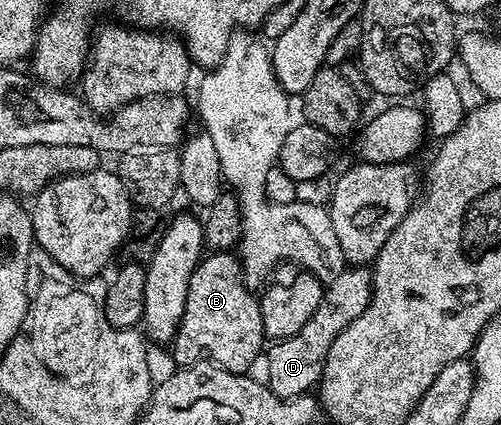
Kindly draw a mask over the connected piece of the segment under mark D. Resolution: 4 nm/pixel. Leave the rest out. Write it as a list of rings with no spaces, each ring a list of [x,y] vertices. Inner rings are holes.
[[[347,267],[340,275],[336,275],[336,279],[328,282],[322,291],[320,307],[312,311],[312,319],[308,319],[308,323],[304,323],[296,335],[273,342],[265,354],[264,381],[274,394],[283,399],[300,397],[309,394],[317,386],[336,335],[340,335],[340,331],[344,331],[344,327],[348,327],[354,317],[359,317],[365,311],[373,290],[374,274],[366,267]]]

